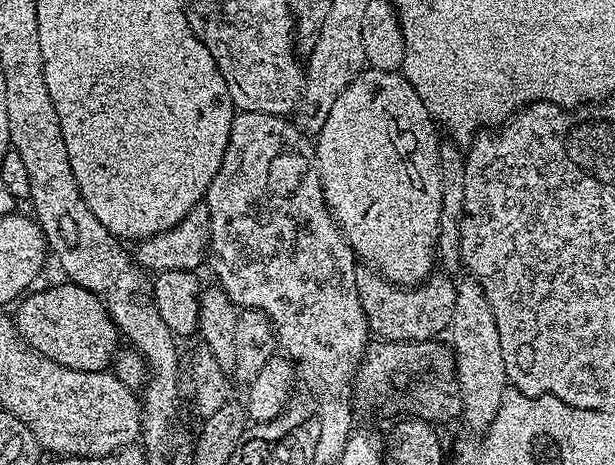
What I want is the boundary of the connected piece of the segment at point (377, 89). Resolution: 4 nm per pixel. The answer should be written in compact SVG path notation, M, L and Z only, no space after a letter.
M363 70L358 73L352 83L336 98L336 106L332 106L332 114L328 114L328 122L320 129L316 137L316 155L318 158L318 173L322 179L322 189L330 213L338 222L338 229L346 236L346 241L354 249L359 261L369 262L377 268L378 273L386 280L403 286L413 286L422 283L436 268L436 253L438 250L438 223L440 222L440 174L438 173L438 146L440 143L439 129L436 120L426 108L426 103L416 94L416 90L407 82L401 71L376 72Z

